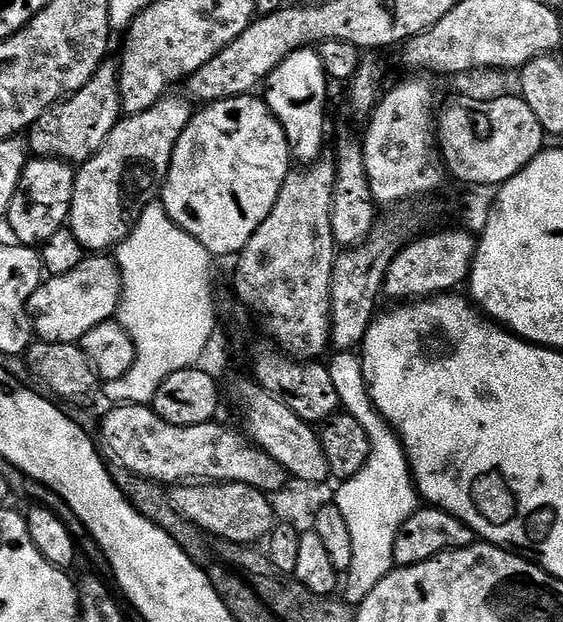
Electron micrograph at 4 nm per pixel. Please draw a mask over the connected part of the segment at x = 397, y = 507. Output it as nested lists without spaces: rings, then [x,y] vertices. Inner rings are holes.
[[[338,351],[334,355],[331,361],[328,361],[328,368],[332,383],[337,387],[339,404],[347,414],[359,421],[359,424],[365,429],[371,445],[368,461],[363,469],[357,475],[353,475],[352,478],[343,480],[339,484],[340,492],[334,498],[334,504],[342,513],[342,517],[347,521],[352,532],[355,556],[366,557],[371,553],[371,547],[376,549],[380,543],[376,539],[369,543],[364,538],[365,531],[359,529],[359,523],[393,523],[393,525],[405,523],[418,510],[418,492],[399,436],[384,422],[372,405],[360,359],[357,356],[354,357],[355,354],[350,351]]]

